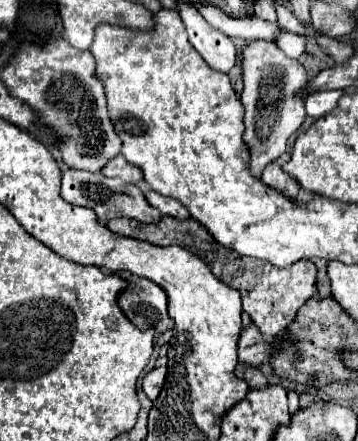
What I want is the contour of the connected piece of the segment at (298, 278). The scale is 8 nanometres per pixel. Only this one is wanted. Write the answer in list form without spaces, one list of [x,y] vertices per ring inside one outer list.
[[[263,259],[243,261],[243,273],[227,273],[227,281],[231,281],[231,287],[243,295],[243,311],[249,313],[265,337],[283,337],[299,307],[309,297],[317,295],[317,269],[309,259],[301,259],[283,269]]]

